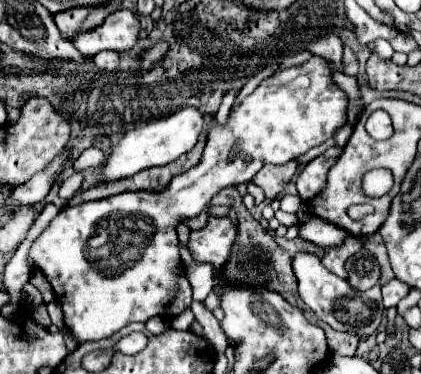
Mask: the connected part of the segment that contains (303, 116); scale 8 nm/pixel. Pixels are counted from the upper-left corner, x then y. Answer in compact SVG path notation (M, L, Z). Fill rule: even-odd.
M314 56L302 66L294 66L276 72L272 78L266 78L230 114L226 126L214 126L210 130L200 162L194 168L174 176L162 192L122 192L60 212L32 244L30 266L42 270L52 284L64 310L64 326L68 332L72 332L72 338L78 340L78 344L110 338L130 322L146 322L152 316L178 316L186 306L190 306L192 290L180 260L176 232L178 224L198 216L204 208L208 208L210 200L222 188L250 182L264 164L284 164L332 138L332 134L346 124L346 106L348 98L332 82L332 70L328 70L326 62L320 56Z

